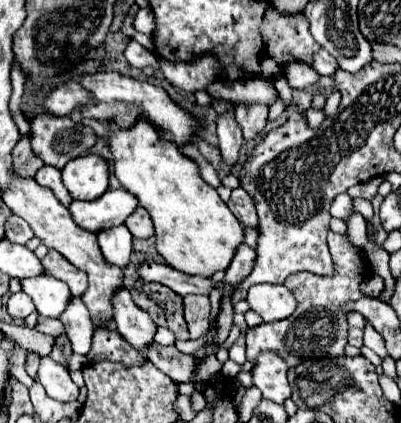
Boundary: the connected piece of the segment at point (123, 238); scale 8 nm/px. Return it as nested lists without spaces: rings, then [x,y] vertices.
[[[126,225],[114,227],[110,231],[100,231],[98,243],[108,263],[114,263],[122,269],[128,265],[132,253],[132,235],[130,231],[126,231]]]

